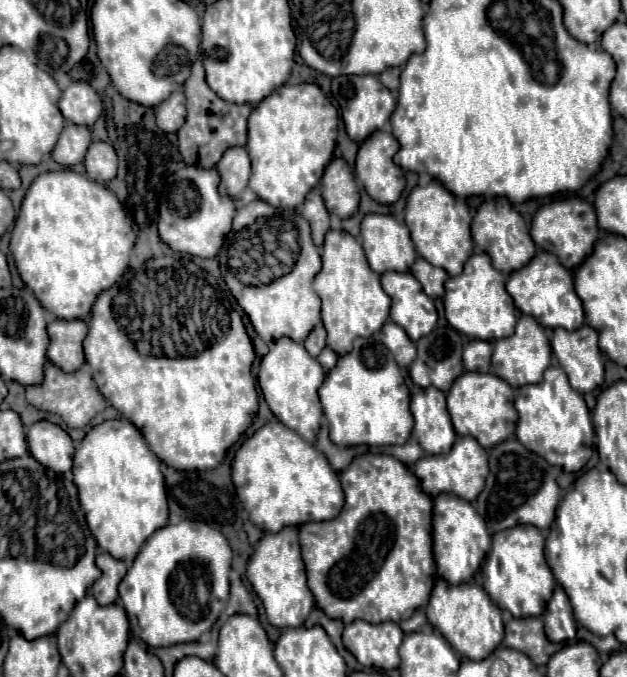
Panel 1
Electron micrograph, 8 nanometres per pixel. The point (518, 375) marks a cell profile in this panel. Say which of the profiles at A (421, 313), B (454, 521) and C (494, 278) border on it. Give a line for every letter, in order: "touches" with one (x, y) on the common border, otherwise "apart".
A: apart
B: apart
C: touches (510, 332)

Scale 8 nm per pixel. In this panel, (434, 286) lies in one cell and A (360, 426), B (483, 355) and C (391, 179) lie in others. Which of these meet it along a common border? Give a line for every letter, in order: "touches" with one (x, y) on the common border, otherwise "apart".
A: apart
B: apart
C: apart

